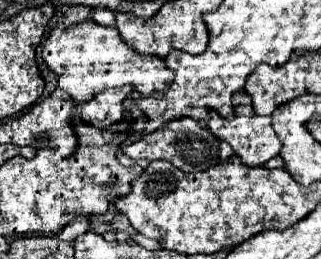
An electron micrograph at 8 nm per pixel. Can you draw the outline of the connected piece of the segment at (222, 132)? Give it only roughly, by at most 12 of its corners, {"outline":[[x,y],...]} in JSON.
{"outline":[[211,110],[209,130],[245,166],[263,166],[281,150],[270,116]]}

